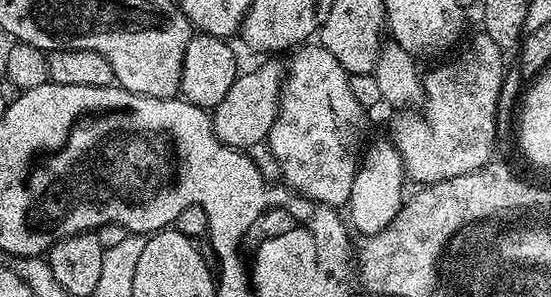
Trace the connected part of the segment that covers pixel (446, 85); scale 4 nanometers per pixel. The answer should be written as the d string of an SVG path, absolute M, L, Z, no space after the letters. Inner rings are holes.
M477 36L464 51L460 58L453 62L444 62L436 66L432 71L425 73L422 78L422 107L424 106L424 118L420 114L408 114L412 112L400 112L396 123L392 126L390 141L400 153L401 162L404 165L404 173L416 184L431 184L445 182L454 176L469 174L488 165L493 157L492 146L497 145L496 140L496 109L498 108L498 96L504 83L506 65L504 66L505 51L494 44L494 40Z

